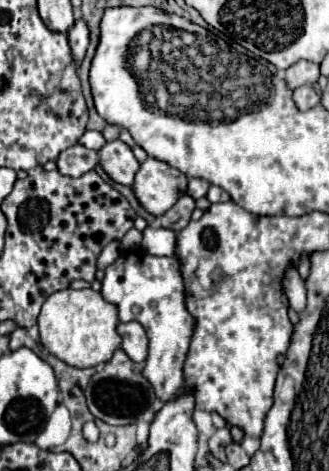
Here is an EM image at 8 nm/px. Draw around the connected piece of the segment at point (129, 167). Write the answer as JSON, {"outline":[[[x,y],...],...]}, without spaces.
{"outline":[[[113,140],[101,148],[101,168],[113,182],[131,186],[135,172],[139,170],[139,162],[123,140]]]}

